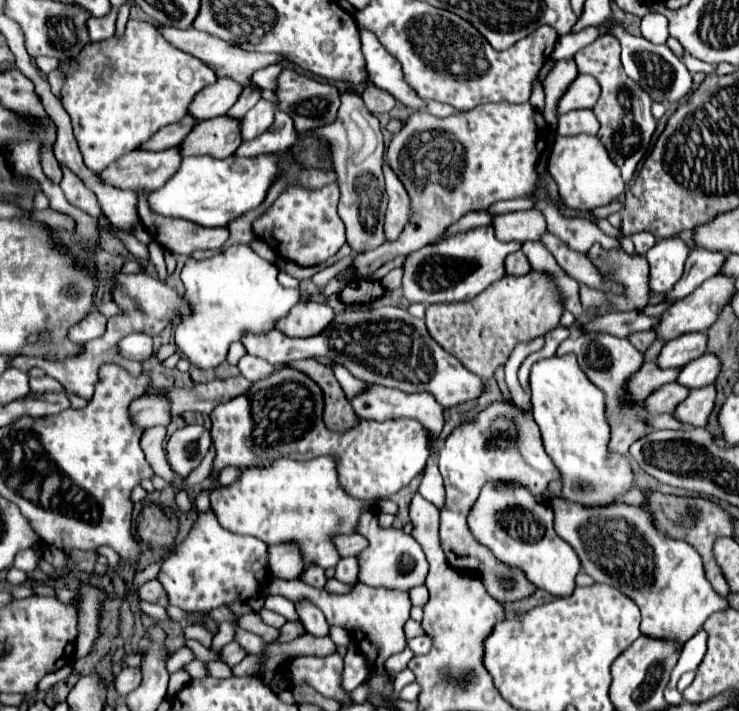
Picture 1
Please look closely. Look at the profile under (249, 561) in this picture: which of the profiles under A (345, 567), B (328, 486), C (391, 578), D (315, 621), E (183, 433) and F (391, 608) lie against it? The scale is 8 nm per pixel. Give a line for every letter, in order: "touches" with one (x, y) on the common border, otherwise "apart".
A: apart
B: touches (234, 531)
C: apart
D: apart
E: apart
F: touches (266, 582)

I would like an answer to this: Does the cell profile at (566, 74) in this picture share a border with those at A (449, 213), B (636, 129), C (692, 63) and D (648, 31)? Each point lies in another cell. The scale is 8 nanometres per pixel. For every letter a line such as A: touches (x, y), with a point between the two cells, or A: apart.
A: touches (546, 121)
B: touches (576, 65)
C: apart
D: apart

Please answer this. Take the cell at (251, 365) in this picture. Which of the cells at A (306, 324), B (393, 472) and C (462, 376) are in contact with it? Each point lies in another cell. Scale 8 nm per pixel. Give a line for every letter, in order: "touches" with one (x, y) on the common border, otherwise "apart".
A: apart
B: touches (264, 377)
C: touches (261, 358)

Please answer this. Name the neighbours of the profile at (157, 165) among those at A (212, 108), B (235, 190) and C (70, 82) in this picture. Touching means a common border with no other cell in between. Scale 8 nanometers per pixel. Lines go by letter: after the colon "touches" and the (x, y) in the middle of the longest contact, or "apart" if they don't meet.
A: apart
B: touches (169, 179)
C: touches (119, 158)

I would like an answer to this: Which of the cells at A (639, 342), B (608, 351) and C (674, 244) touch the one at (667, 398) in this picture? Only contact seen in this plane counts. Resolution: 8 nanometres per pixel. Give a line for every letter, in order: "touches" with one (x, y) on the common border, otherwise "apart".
A: apart
B: touches (645, 407)
C: apart

